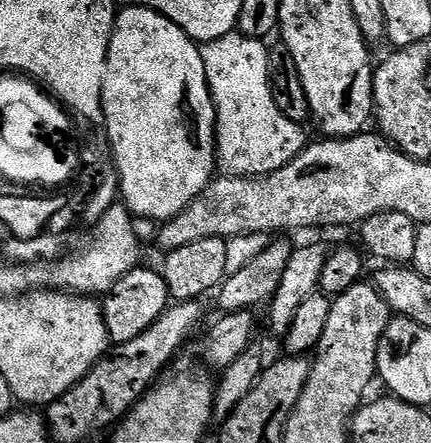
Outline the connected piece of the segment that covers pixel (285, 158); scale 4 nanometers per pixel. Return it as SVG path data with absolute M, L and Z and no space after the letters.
M231 33L220 37L211 43L201 44L202 60L204 61L204 73L206 80L210 86L210 96L214 102L214 118L216 120L216 163L219 168L222 167L227 176L230 177L257 177L260 175L271 175L276 169L280 169L284 165L288 165L294 159L295 155L300 154L304 150L304 142L302 143L302 130L299 124L288 121L288 117L284 117L284 113L280 113L280 109L276 109L276 101L272 97L272 89L270 88L270 70L268 69L268 61L270 53L267 44L261 39L248 39L243 35Z

